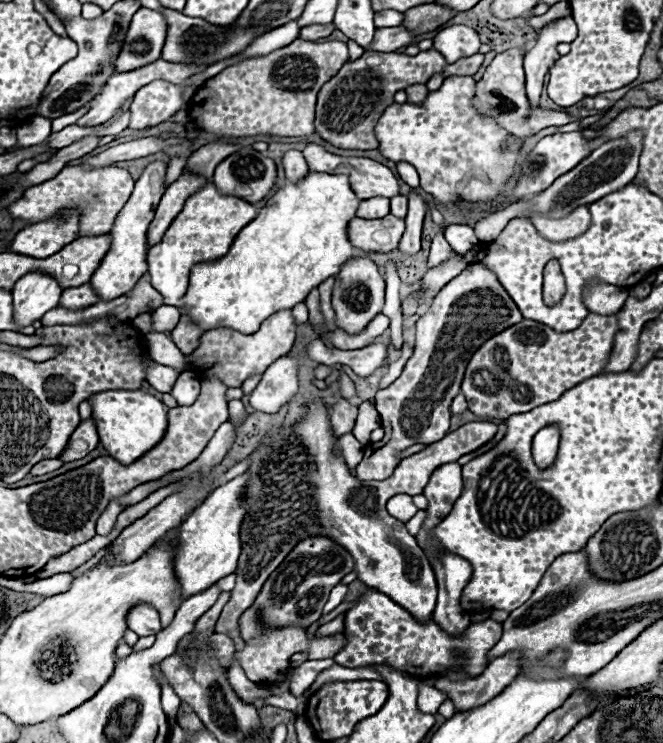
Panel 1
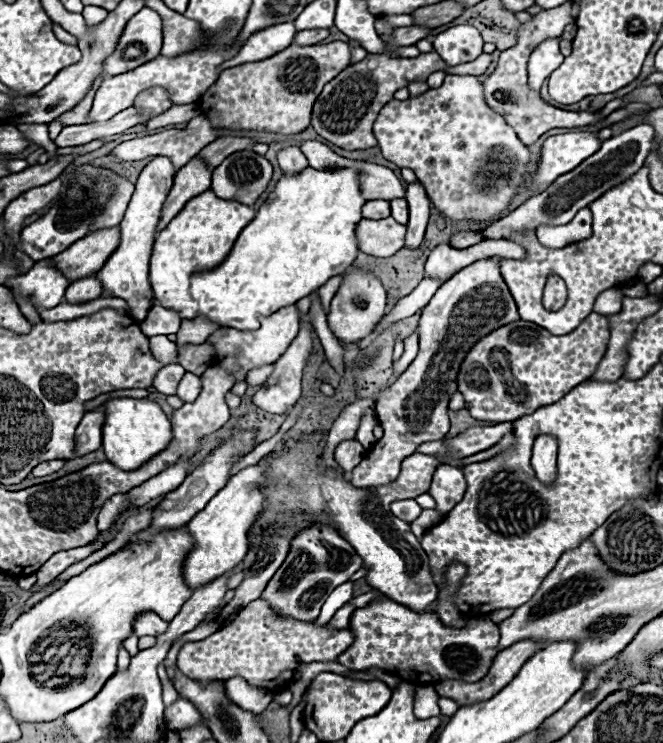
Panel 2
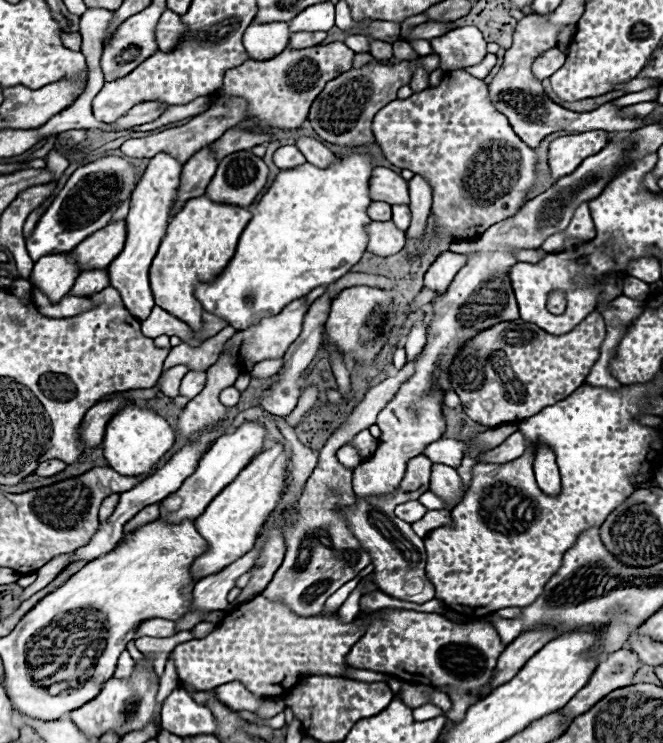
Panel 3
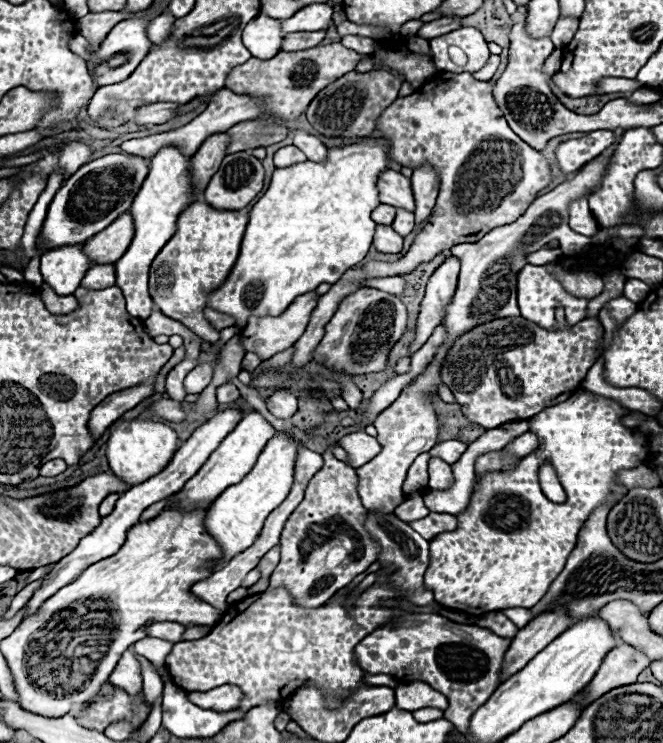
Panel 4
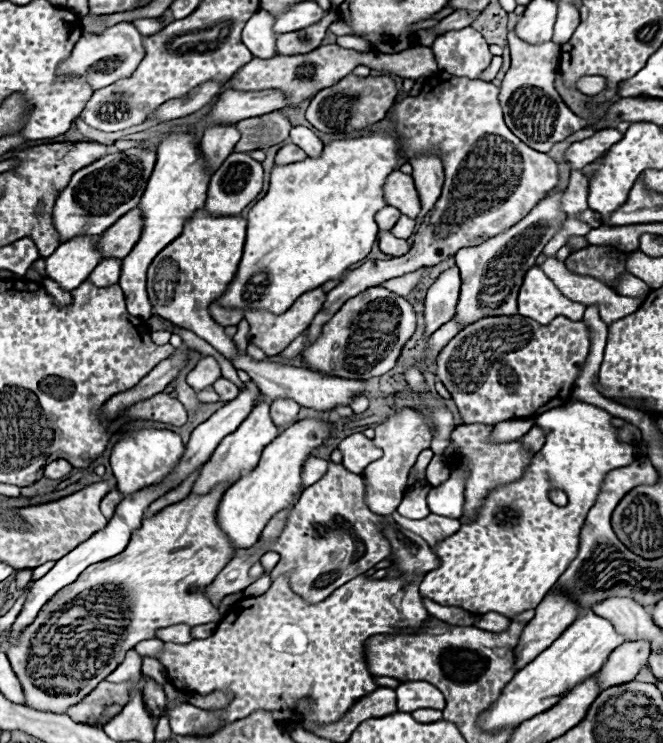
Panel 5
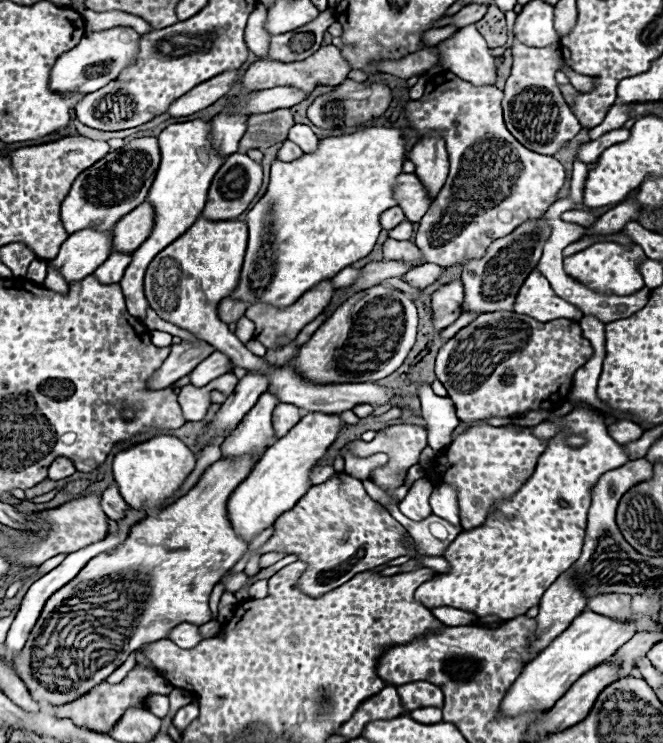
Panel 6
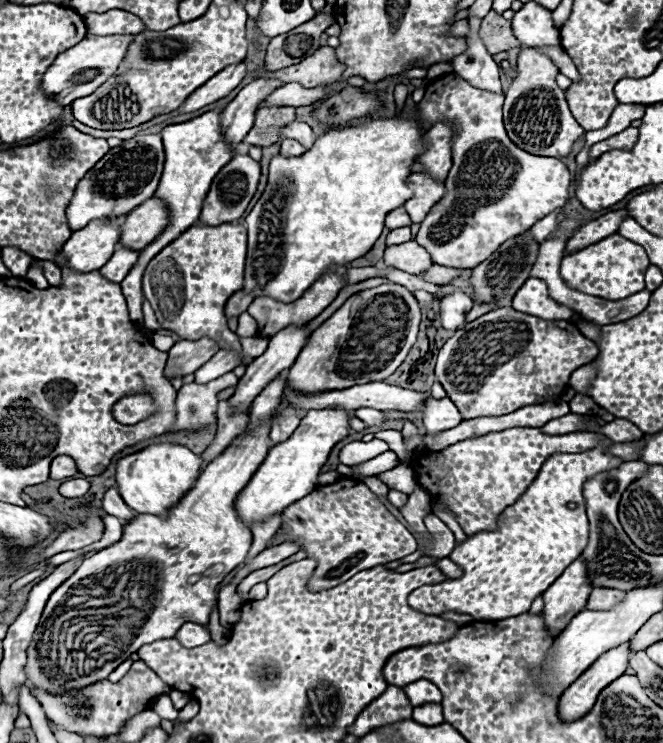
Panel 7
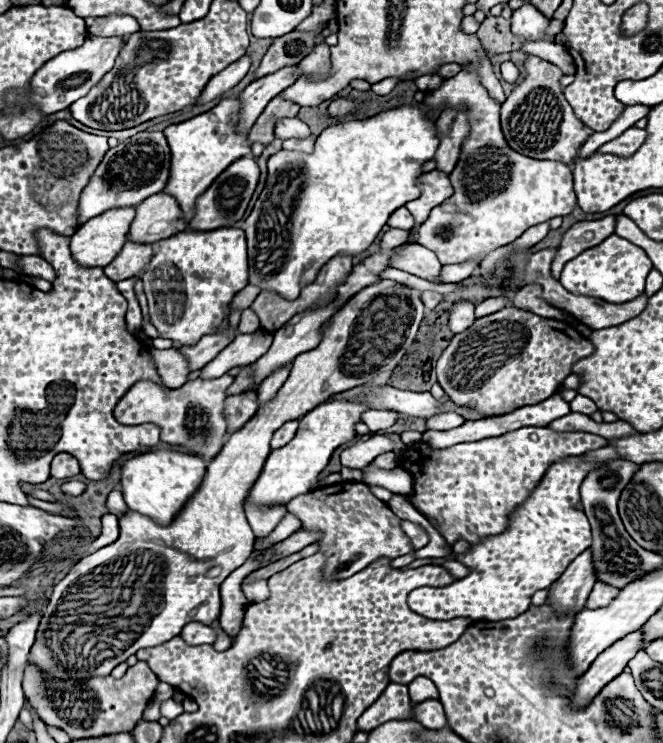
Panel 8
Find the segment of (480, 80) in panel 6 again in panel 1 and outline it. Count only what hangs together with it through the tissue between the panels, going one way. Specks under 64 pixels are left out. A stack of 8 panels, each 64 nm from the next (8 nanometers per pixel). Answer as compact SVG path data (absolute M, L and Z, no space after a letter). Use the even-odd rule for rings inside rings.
M450 26L436 34L434 48L446 60L458 60L460 56L472 56L480 48L478 34L468 26Z

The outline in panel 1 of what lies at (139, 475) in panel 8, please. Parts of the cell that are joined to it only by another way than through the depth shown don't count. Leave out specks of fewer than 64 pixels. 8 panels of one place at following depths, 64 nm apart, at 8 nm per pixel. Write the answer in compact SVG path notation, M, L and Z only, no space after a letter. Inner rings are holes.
M142 388L96 392L88 398L88 402L92 406L92 418L96 422L100 444L110 456L120 460L120 464L132 464L144 456L146 450L154 448L162 440L164 428L168 426L164 404Z

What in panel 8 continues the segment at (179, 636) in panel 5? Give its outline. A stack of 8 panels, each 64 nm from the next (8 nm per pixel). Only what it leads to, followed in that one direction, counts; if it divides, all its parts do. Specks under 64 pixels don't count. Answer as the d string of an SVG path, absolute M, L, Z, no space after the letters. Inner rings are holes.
M188 622L188 624L182 628L180 636L182 636L184 642L190 644L190 646L214 644L214 640L216 640L214 630L212 630L210 626L206 626L206 624L200 624L200 622Z

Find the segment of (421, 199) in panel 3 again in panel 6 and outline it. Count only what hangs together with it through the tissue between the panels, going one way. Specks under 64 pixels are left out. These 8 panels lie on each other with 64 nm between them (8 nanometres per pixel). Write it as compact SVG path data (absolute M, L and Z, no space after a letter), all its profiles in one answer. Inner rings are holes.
M432 134L420 140L410 150L408 160L414 162L416 166L414 174L420 178L420 182L428 190L430 200L434 200L448 176L448 158L446 158L444 140L440 140L440 134Z

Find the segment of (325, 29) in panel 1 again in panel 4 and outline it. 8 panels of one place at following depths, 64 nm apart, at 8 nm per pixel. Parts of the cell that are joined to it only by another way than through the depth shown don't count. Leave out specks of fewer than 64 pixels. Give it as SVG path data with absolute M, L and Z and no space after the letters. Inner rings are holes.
M320 30L320 32L292 32L292 34L284 36L282 50L284 52L308 50L308 48L318 46L322 40L324 40L324 30Z

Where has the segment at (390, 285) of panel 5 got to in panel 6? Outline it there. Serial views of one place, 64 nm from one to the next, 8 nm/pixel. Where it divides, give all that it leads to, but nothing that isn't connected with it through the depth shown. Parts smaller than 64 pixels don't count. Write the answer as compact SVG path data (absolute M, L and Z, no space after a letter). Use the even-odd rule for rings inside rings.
M422 264L412 268L410 272L404 274L402 282L406 282L410 288L424 288L428 284L432 284L434 280L438 280L442 274L442 268L436 264Z

